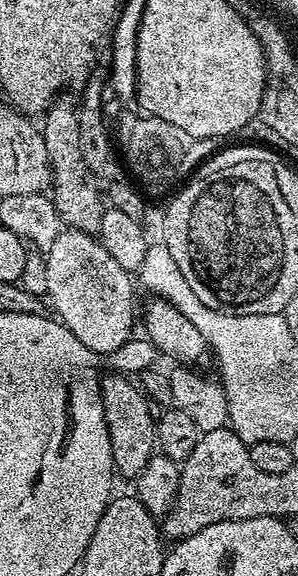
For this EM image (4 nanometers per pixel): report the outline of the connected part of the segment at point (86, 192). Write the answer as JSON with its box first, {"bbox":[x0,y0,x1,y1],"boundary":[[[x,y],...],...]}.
{"bbox":[42,96,104,234],"boundary":[[[68,96],[57,97],[42,118],[42,133],[53,177],[50,183],[50,197],[63,225],[84,233],[96,234],[100,231],[101,216],[104,211],[102,192],[88,163],[80,154],[78,128],[76,128],[79,120],[77,105],[74,100],[72,102],[64,97]]]}

